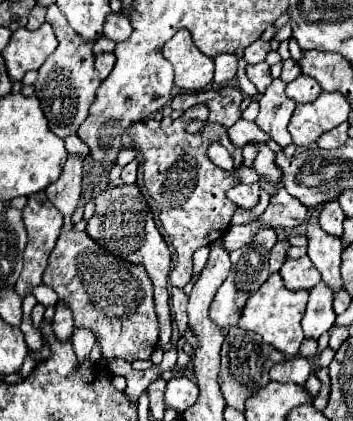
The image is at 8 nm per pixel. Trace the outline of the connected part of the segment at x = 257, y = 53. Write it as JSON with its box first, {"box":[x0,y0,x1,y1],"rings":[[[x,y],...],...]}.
{"box":[244,39,270,63],"rings":[[[256,39],[254,43],[250,43],[246,49],[244,49],[244,59],[248,63],[260,63],[266,59],[270,51],[270,41],[262,41],[262,39]]]}

